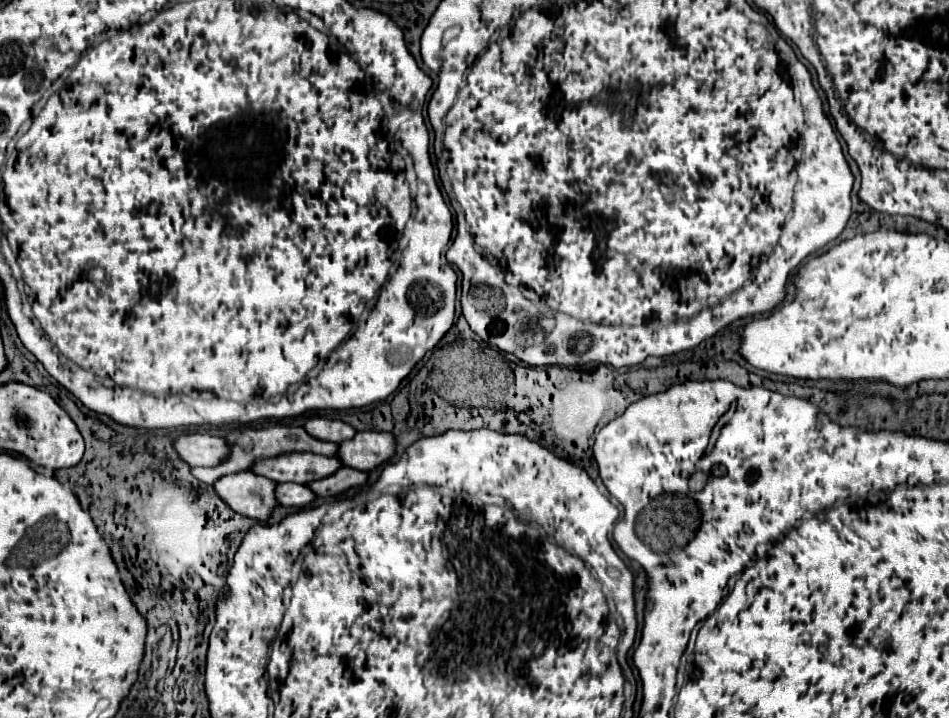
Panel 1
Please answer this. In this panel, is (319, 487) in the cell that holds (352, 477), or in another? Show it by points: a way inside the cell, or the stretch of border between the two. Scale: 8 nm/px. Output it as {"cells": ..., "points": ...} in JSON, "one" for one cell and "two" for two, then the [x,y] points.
{"cells":"one","points":[[335,481]]}

